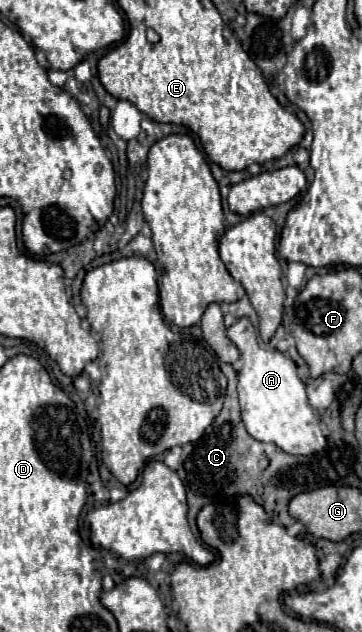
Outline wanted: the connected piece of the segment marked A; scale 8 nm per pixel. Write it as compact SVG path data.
M248 317L238 319L228 329L228 339L240 349L242 369L238 373L238 395L242 407L242 421L246 431L262 441L274 443L290 455L314 455L326 447L326 437L322 435L320 421L306 397L306 385L296 373L294 361L274 349L264 349L258 343L258 335L248 321Z

